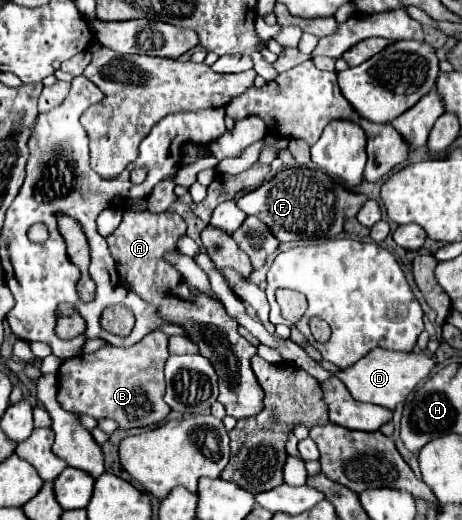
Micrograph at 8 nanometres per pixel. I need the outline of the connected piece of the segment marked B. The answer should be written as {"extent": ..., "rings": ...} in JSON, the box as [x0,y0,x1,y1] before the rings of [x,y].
{"extent":[57,331,171,429],"rings":[[[151,331],[145,339],[131,347],[101,347],[91,355],[71,357],[61,363],[57,371],[59,403],[71,413],[85,413],[95,419],[109,417],[121,429],[147,427],[165,421],[171,407],[163,401],[165,379],[163,367],[169,359],[169,337],[161,331]]]}

